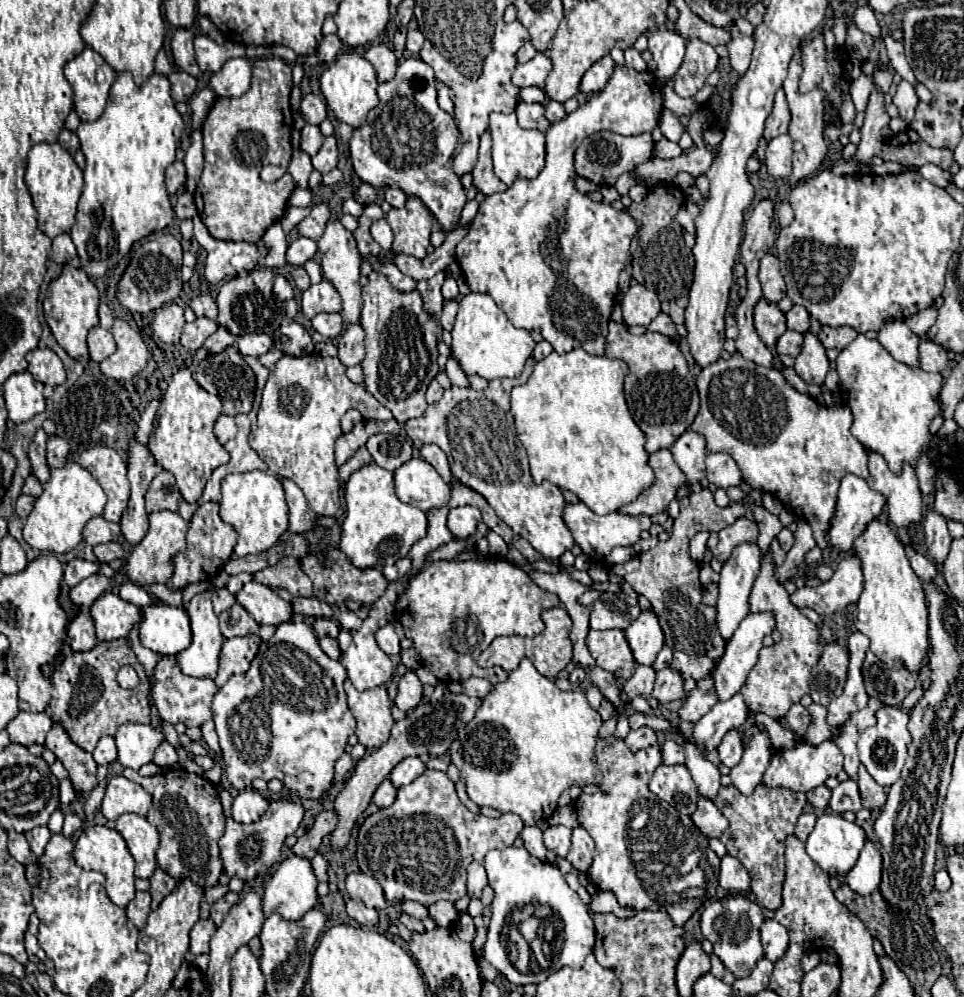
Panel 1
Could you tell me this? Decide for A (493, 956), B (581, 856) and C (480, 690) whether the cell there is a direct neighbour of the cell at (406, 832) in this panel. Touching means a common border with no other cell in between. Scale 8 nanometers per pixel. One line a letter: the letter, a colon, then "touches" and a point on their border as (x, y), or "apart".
A: touches (496, 848)
B: apart
C: apart

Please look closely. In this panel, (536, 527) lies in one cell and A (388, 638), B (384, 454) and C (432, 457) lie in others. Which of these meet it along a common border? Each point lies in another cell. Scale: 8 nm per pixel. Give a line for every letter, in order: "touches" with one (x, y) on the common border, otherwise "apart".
A: apart
B: touches (410, 438)
C: touches (445, 454)

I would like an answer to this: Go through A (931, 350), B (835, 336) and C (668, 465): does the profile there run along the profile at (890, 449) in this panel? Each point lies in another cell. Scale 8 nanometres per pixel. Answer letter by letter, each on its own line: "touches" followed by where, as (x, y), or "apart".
A: touches (929, 371)
B: touches (849, 343)
C: apart

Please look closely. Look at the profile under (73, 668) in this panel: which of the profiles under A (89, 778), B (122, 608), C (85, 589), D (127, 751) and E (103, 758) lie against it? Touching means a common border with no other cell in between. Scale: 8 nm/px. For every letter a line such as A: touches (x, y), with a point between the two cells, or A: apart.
A: touches (71, 737)
B: touches (111, 640)
C: apart
D: touches (130, 722)
E: touches (99, 739)

